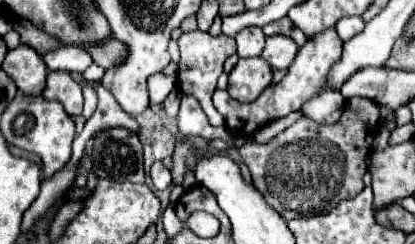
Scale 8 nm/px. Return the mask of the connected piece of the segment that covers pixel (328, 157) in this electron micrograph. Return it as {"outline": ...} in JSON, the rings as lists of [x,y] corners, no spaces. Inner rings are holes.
{"outline":[[[350,98],[346,100],[342,118],[334,126],[316,124],[310,118],[298,118],[290,128],[266,144],[250,140],[240,148],[240,156],[250,168],[254,186],[282,218],[292,220],[300,216],[314,216],[316,212],[326,214],[338,202],[362,192],[366,156],[370,154],[374,136],[378,134],[378,124],[380,108],[376,102],[370,98]]]}

